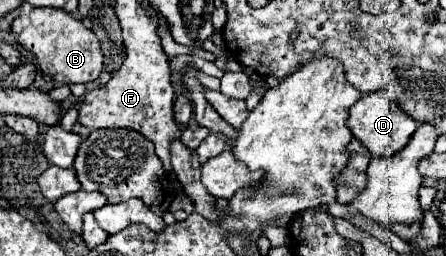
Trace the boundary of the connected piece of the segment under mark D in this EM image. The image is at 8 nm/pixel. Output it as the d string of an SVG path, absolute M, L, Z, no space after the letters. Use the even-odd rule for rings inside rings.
M379 90L379 92L373 92L373 94L359 98L349 108L347 126L351 128L353 136L371 152L371 156L393 158L393 154L401 152L407 146L407 142L411 140L411 136L419 124L413 122L413 118L405 116L405 112L397 106L395 94L391 90Z

